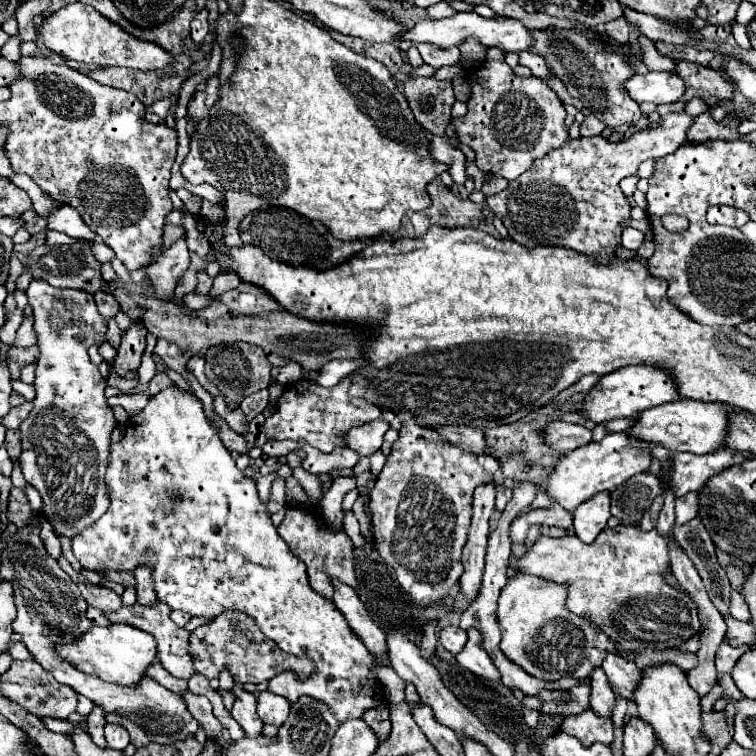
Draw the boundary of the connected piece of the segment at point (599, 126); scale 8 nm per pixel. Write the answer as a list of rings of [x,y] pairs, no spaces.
[[[587,115],[583,119],[583,123],[581,123],[581,135],[583,137],[599,135],[603,129],[605,129],[605,123],[603,121],[597,121],[597,117],[593,117],[593,115]]]

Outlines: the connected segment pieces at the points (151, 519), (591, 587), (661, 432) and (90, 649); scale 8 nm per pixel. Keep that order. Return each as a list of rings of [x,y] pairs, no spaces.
[[[169,387],[151,397],[141,413],[131,415],[123,439],[111,445],[105,479],[111,493],[109,511],[73,537],[73,555],[85,569],[133,573],[137,567],[151,567],[157,599],[171,609],[201,617],[213,617],[225,609],[237,609],[251,615],[259,629],[273,639],[281,651],[305,655],[315,661],[315,673],[303,683],[293,675],[283,679],[285,683],[279,679],[269,681],[269,691],[291,703],[303,695],[313,697],[329,705],[339,723],[361,719],[367,709],[377,709],[381,705],[381,681],[373,671],[375,667],[389,665],[389,655],[371,653],[349,629],[333,601],[311,589],[305,565],[279,537],[267,505],[261,503],[257,495],[253,479],[247,479],[235,467],[231,453],[209,425],[203,405],[195,395],[179,387]]]
[[[619,525],[615,529],[603,529],[589,545],[575,535],[559,539],[541,535],[535,545],[517,559],[515,569],[517,573],[567,585],[565,607],[589,619],[623,651],[677,649],[699,627],[693,601],[663,581],[663,573],[669,571],[669,547],[667,539],[655,529],[641,533],[633,525]]]
[[[673,401],[665,405],[657,405],[653,409],[645,409],[635,419],[635,425],[627,431],[629,437],[641,441],[641,445],[665,447],[673,453],[687,451],[687,453],[709,453],[713,449],[723,447],[723,439],[727,435],[727,407],[721,403],[701,403],[701,401]]]
[[[95,625],[79,641],[71,645],[57,645],[57,653],[83,673],[93,673],[107,683],[137,687],[139,681],[147,675],[147,667],[157,661],[157,641],[153,641],[149,633],[143,633],[141,629],[129,625]]]

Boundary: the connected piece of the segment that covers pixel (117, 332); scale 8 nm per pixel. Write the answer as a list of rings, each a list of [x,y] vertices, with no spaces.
[[[111,319],[107,325],[107,343],[111,343],[111,347],[115,347],[115,349],[121,343],[121,329],[117,327],[115,319]]]

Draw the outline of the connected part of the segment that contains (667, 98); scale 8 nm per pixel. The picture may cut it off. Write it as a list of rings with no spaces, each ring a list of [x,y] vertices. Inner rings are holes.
[[[649,71],[645,75],[635,73],[629,81],[625,81],[623,85],[629,93],[629,97],[633,97],[633,101],[643,103],[675,103],[683,97],[685,93],[685,85],[683,79],[679,75],[673,73],[659,73],[659,71]]]

